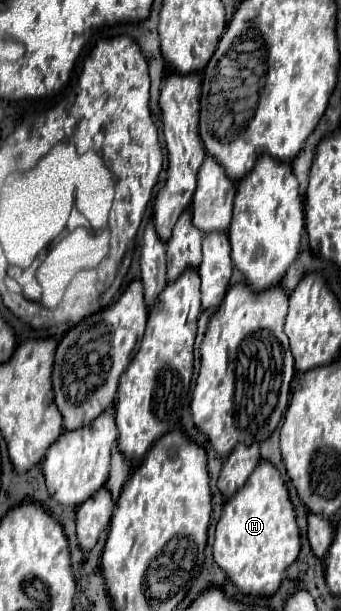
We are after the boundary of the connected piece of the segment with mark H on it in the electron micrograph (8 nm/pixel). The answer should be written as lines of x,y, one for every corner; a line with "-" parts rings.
261,461
245,487
223,507
215,529
215,563
245,595
273,595
279,589
285,569
297,559
301,549
299,527
281,473
269,461

